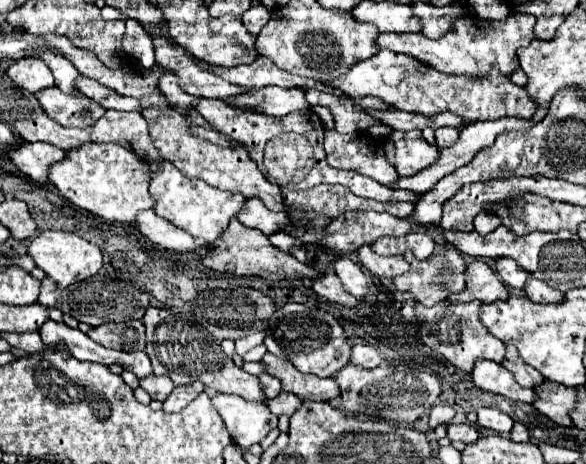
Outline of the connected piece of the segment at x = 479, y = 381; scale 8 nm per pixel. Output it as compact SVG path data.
M478 360L474 366L474 372L472 372L472 378L478 388L482 388L486 392L502 394L516 402L532 404L536 398L536 392L532 388L522 388L502 364L496 364L490 360Z

